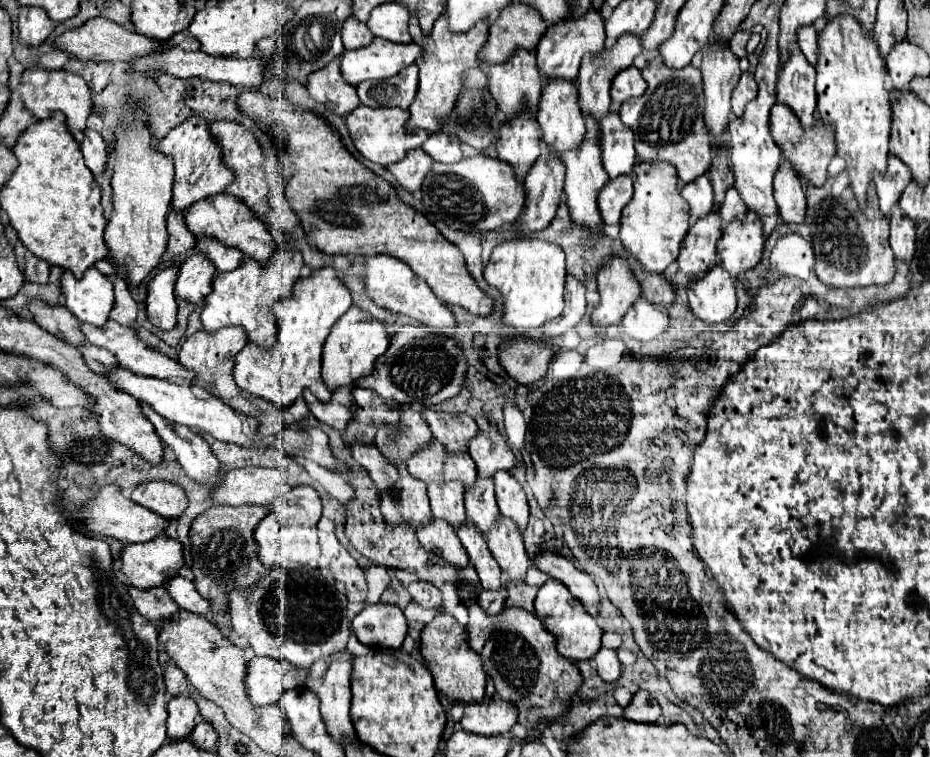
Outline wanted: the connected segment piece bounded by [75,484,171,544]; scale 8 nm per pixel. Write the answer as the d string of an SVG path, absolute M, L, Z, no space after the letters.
M113 484L103 486L99 490L99 494L93 500L89 500L75 514L75 518L81 524L85 524L91 532L95 532L99 536L109 536L109 538L121 540L125 544L129 544L129 542L149 542L149 540L153 540L157 536L163 536L165 530L167 530L167 526L169 526L169 522L171 522L171 520L159 516L157 512L151 512L145 506L139 506L137 502L125 498L121 494L121 490L117 486L113 486Z

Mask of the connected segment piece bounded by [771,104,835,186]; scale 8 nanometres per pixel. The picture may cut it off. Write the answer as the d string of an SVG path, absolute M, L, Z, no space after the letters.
M775 104L771 108L771 134L773 134L773 140L779 144L783 158L793 162L799 174L807 182L815 186L825 184L827 166L835 156L835 140L831 140L831 128L823 128L819 120L815 122L815 128L799 128L799 120L795 120L795 112L791 112L791 108L787 108L785 104Z

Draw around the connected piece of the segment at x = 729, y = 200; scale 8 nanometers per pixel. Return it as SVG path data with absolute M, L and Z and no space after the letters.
M735 188L727 190L727 196L719 208L723 222L731 222L731 220L745 220L747 218L747 208L743 208L743 202L739 200L739 192L735 192Z

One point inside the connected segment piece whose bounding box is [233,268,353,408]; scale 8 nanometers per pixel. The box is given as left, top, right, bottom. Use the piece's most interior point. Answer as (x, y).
(279, 375)

